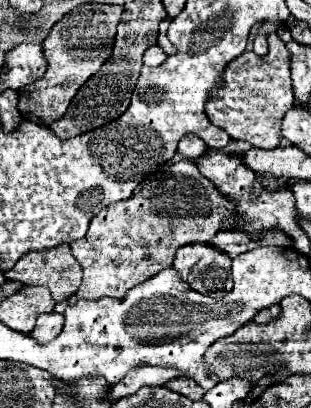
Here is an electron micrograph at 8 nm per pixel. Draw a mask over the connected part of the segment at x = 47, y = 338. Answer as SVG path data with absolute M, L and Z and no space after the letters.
M55 312L41 314L29 336L33 336L33 340L39 340L39 344L47 344L59 336L61 328L63 328L63 316L61 314L55 314Z

